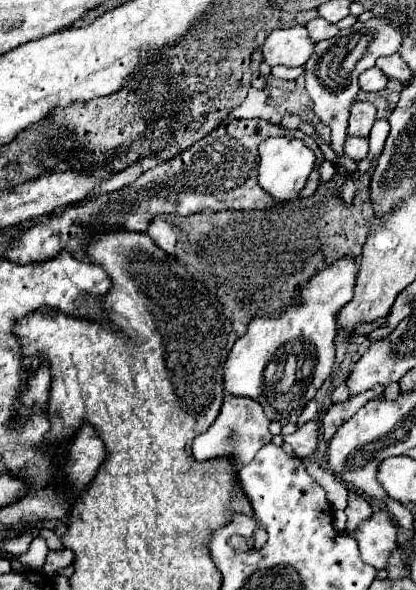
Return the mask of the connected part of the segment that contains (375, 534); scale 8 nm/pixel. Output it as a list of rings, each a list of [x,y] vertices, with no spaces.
[[[385,511],[373,513],[355,533],[347,533],[359,545],[363,561],[375,569],[385,569],[389,555],[397,549],[397,525]]]

